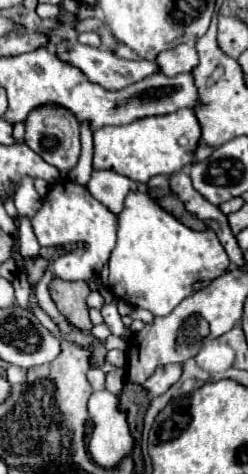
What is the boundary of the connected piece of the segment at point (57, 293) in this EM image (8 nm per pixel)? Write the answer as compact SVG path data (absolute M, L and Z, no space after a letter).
M54 277L48 285L50 297L60 309L60 313L78 329L90 331L92 323L88 317L88 305L86 297L90 293L88 285L84 281L64 281Z

